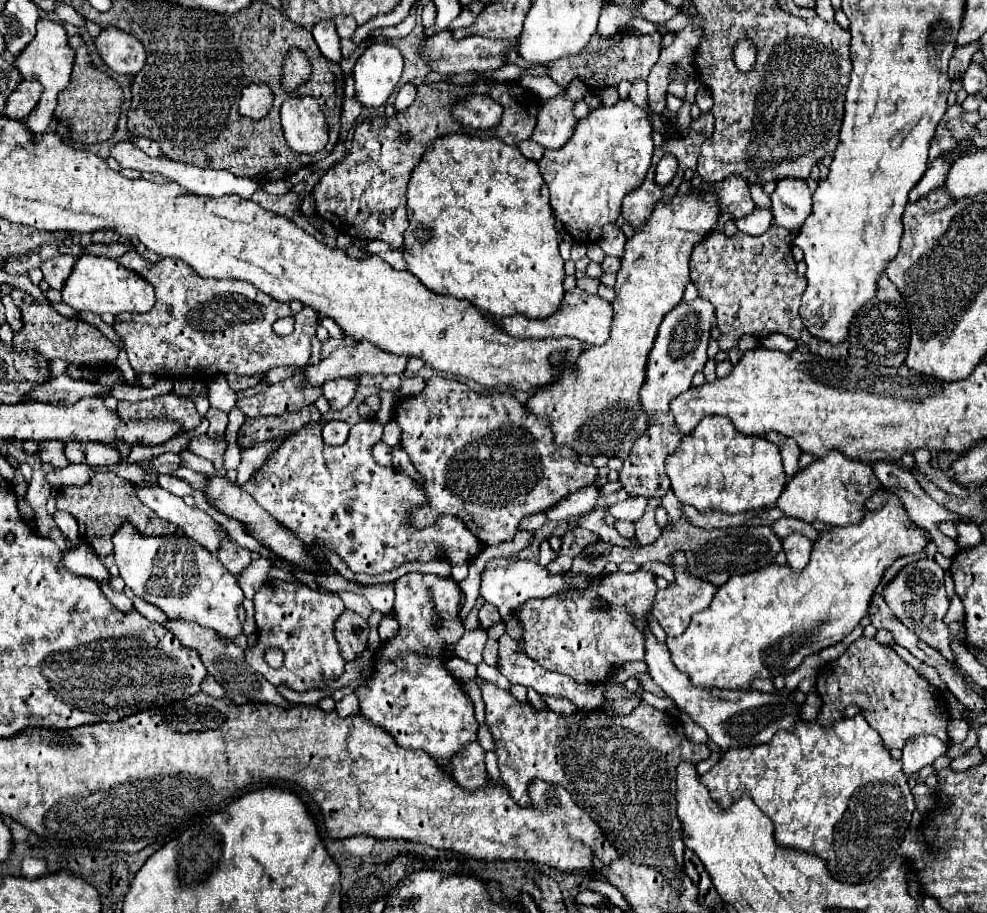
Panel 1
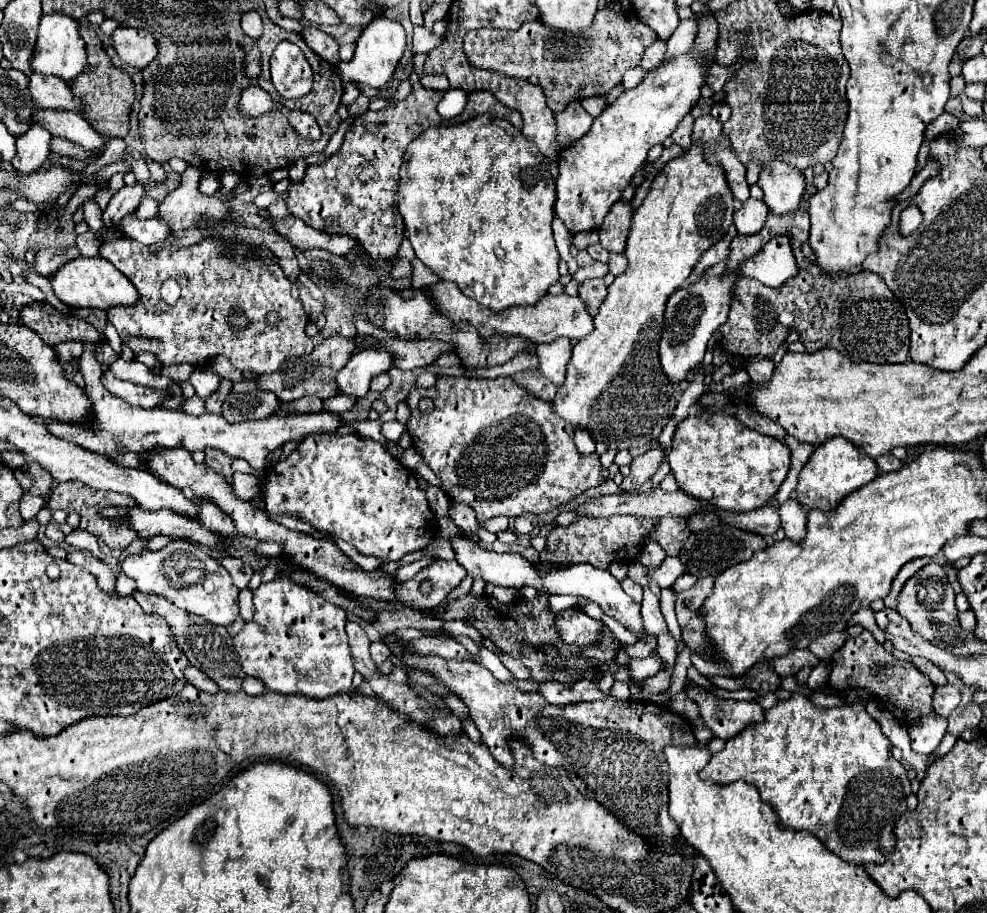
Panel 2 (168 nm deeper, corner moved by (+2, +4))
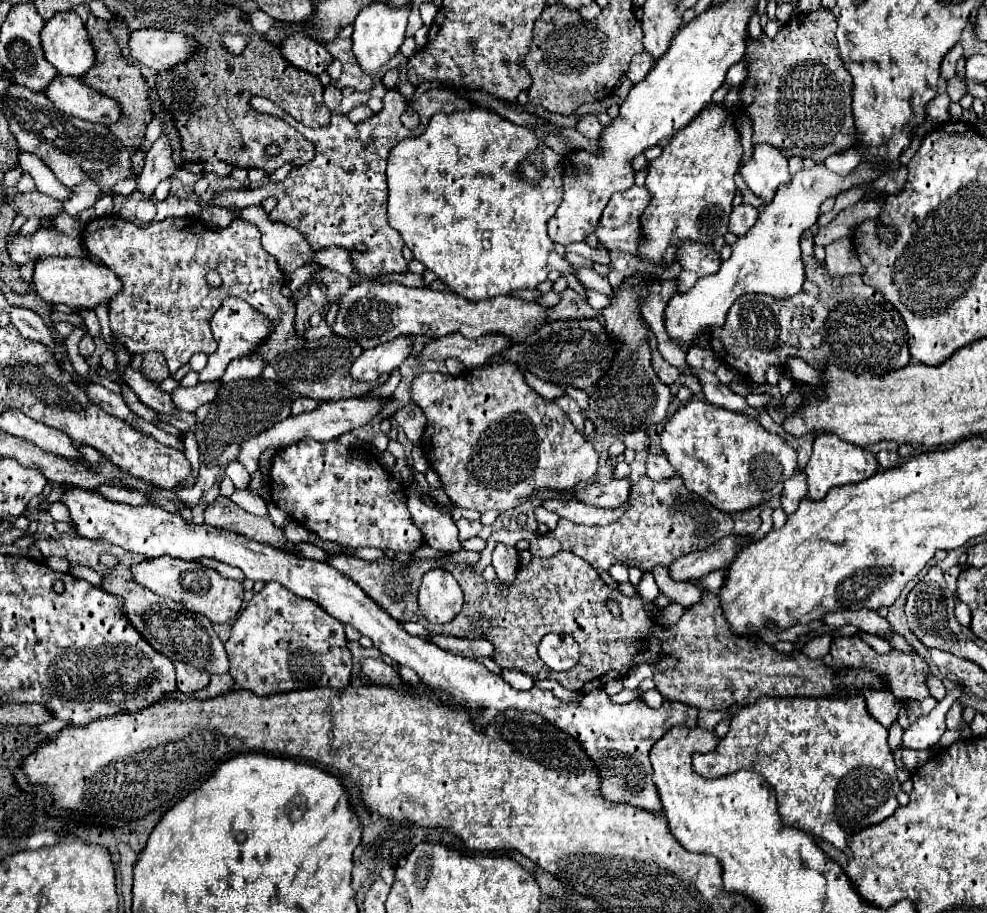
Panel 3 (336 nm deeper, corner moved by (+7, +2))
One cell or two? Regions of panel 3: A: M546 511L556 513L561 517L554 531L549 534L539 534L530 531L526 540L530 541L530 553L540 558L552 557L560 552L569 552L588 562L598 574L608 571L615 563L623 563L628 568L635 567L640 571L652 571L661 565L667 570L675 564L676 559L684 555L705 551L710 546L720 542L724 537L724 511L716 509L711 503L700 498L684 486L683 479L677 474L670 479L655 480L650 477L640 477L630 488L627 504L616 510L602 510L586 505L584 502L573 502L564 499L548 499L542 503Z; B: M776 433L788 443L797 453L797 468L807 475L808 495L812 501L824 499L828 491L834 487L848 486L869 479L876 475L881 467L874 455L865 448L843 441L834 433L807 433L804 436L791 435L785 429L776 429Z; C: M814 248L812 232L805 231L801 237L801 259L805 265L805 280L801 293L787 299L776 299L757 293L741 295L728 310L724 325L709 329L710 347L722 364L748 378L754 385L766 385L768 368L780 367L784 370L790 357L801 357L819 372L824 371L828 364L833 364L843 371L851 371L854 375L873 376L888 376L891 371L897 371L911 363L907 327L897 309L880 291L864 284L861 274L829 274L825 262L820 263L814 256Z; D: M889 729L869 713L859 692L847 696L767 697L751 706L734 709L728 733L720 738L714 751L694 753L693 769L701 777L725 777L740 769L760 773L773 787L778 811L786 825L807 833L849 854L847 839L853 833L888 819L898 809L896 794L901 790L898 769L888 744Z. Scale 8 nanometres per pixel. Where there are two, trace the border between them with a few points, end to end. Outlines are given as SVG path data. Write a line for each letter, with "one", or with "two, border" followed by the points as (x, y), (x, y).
A: two, border (627, 504), (624, 512), (619, 517), (603, 525), (579, 524), (567, 518), (561, 518)
B: two, border (817, 434), (813, 438), (811, 453), (803, 469)
C: one
D: one

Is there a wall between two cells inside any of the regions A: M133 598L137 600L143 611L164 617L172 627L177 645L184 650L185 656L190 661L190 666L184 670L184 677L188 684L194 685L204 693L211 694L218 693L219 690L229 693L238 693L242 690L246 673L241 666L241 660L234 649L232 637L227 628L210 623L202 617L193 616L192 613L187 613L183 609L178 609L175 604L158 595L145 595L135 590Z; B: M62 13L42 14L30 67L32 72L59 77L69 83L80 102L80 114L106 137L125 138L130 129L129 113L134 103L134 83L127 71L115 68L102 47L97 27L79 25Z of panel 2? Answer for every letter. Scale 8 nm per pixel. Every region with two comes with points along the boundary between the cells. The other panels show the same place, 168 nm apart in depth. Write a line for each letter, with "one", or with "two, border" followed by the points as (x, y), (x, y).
A: two, border (190, 666), (192, 665), (203, 671), (220, 689)
B: two, border (79, 25), (77, 29), (84, 43), (86, 61), (82, 71), (69, 83)

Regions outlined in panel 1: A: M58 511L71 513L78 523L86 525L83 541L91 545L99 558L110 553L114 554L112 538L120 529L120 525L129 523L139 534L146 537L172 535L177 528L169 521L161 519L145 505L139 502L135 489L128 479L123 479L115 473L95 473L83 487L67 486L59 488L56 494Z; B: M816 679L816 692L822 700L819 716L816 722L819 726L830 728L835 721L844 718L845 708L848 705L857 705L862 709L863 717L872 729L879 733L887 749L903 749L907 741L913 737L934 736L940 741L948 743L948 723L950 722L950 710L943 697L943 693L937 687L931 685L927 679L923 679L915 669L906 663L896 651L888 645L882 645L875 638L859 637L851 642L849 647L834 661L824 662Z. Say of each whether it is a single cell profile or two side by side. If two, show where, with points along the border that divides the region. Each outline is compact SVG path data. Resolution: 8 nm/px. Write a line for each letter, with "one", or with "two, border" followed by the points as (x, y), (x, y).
A: one
B: one

